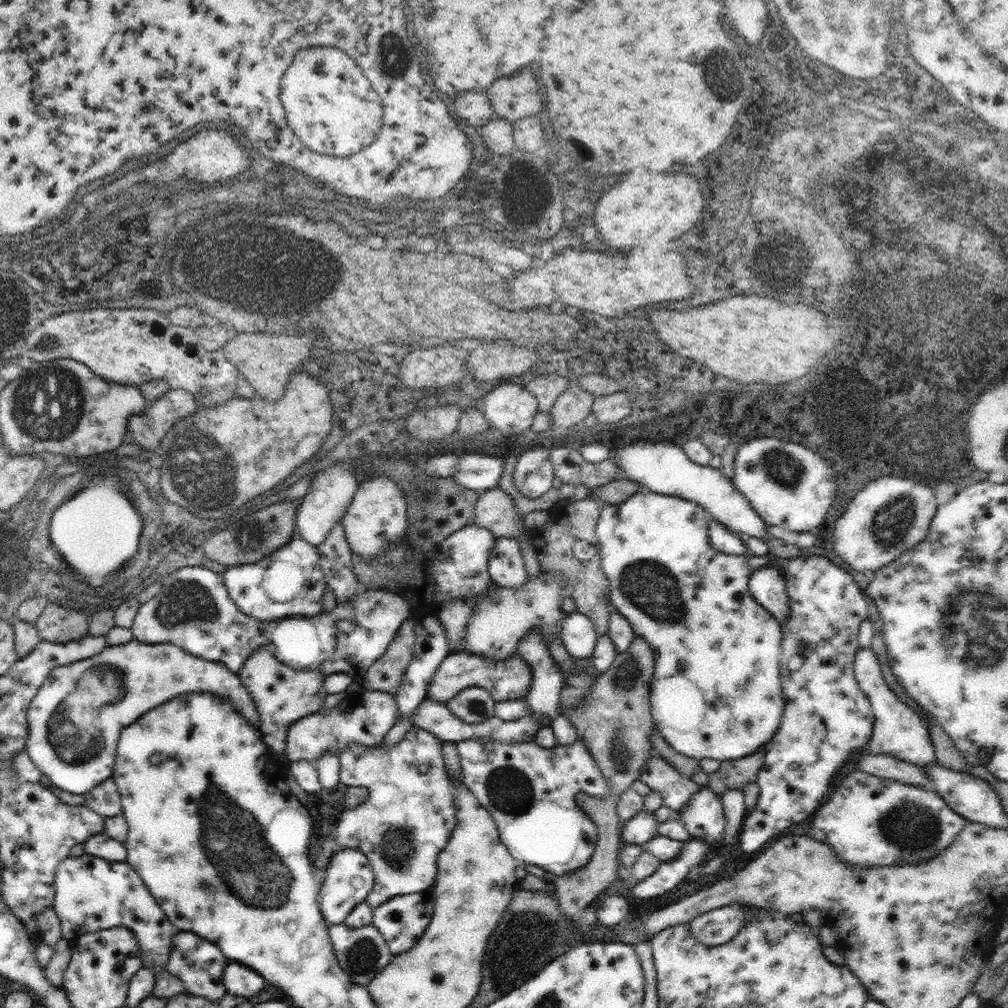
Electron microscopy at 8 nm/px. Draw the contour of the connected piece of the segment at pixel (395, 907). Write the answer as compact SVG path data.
M423 890L417 894L407 894L407 896L393 896L391 900L385 900L381 906L373 908L373 920L371 924L381 932L381 936L385 938L389 952L395 956L401 956L405 952L409 952L419 938L425 934L427 924L431 922L433 916L433 896L431 890Z

